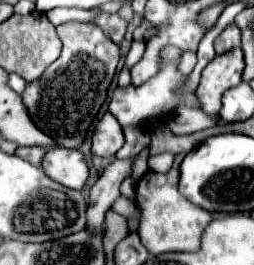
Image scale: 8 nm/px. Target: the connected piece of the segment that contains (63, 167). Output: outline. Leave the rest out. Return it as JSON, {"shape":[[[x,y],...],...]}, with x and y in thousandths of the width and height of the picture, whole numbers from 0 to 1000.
{"shape":[[[236,551],[205,558],[165,596],[165,642],[189,672],[283,717],[323,717],[346,679],[346,626],[315,566],[260,566]]]}

